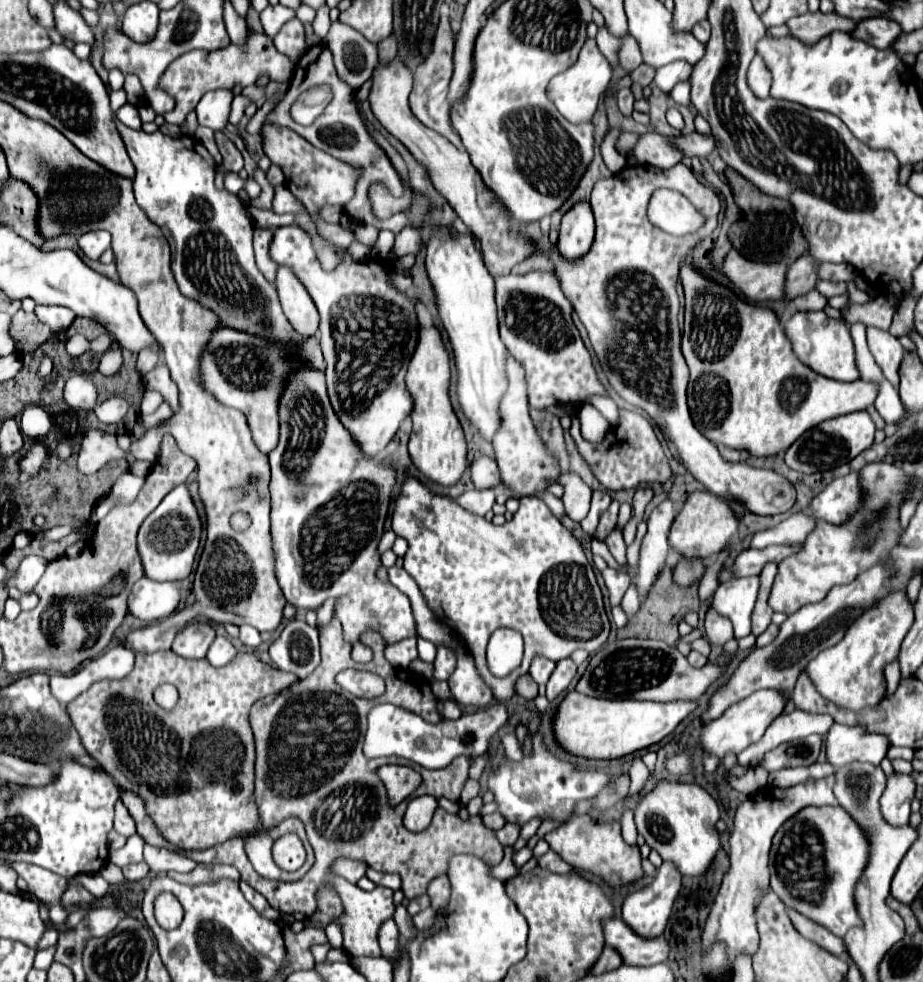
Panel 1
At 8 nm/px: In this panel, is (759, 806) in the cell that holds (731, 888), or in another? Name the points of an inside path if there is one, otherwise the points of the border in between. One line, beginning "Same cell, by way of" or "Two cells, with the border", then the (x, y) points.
Same cell, by way of (765, 828)

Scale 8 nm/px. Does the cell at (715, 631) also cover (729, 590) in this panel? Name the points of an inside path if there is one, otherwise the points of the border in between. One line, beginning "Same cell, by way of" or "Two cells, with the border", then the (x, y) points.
Two cells, with the border (711, 606), (715, 607), (720, 615), (730, 619), (735, 638)

